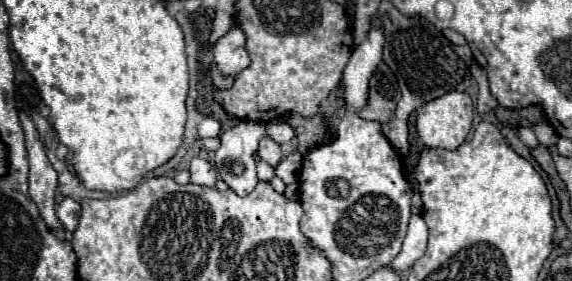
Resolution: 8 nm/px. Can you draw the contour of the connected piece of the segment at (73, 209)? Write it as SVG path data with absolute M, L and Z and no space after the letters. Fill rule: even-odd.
M64 198L60 202L60 206L56 208L56 216L60 218L60 222L64 224L66 230L74 232L78 226L78 218L80 218L80 204L72 198Z

